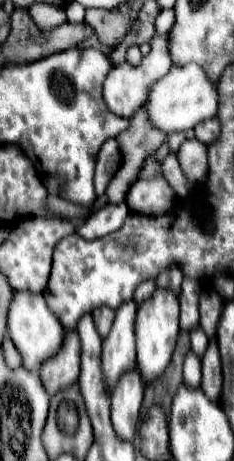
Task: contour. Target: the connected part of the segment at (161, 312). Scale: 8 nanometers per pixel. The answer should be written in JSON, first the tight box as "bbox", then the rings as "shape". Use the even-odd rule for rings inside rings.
{"bbox":[135,287,179,381],"shape":[[[157,287],[153,291],[153,295],[139,305],[135,335],[137,335],[137,365],[139,365],[139,371],[141,371],[145,381],[153,381],[169,365],[175,343],[177,343],[177,335],[179,335],[179,295],[171,289],[159,289]]]}

